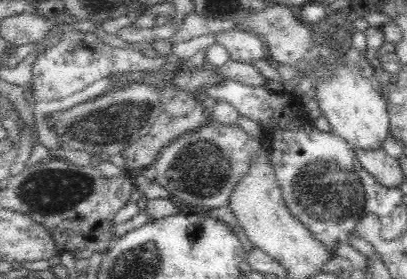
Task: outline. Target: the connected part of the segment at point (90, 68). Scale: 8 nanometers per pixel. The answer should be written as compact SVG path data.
M69 32L56 44L38 54L32 64L32 78L30 81L31 101L34 104L45 101L67 98L96 80L117 76L123 72L137 72L159 69L165 64L167 57L152 59L145 55L145 51L132 48L115 48L105 43L91 32Z

